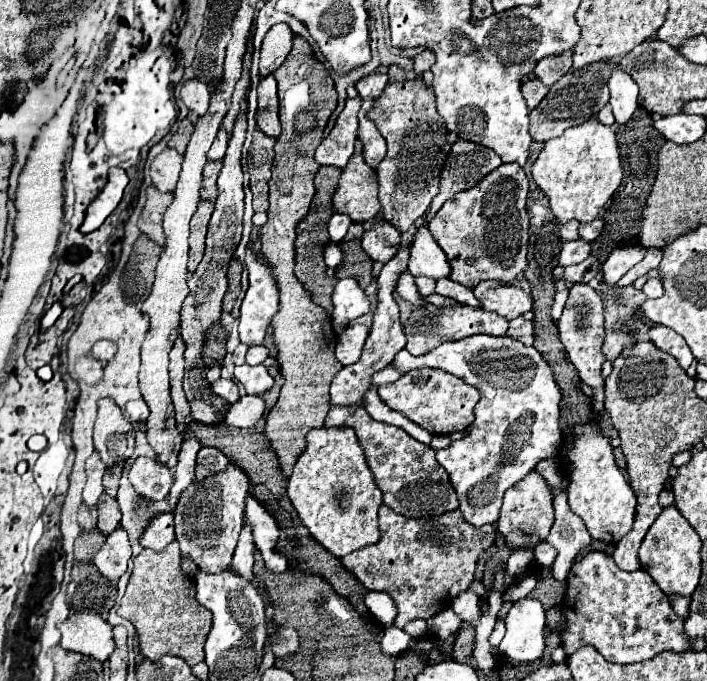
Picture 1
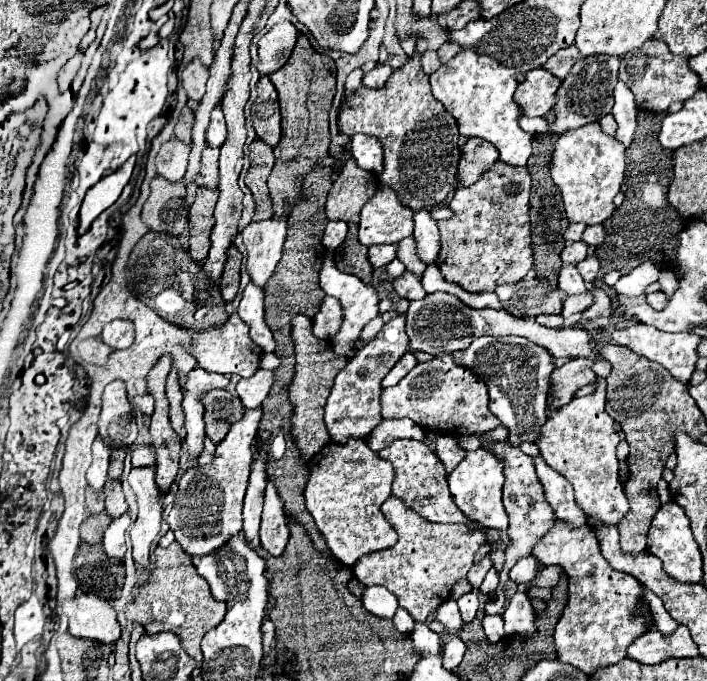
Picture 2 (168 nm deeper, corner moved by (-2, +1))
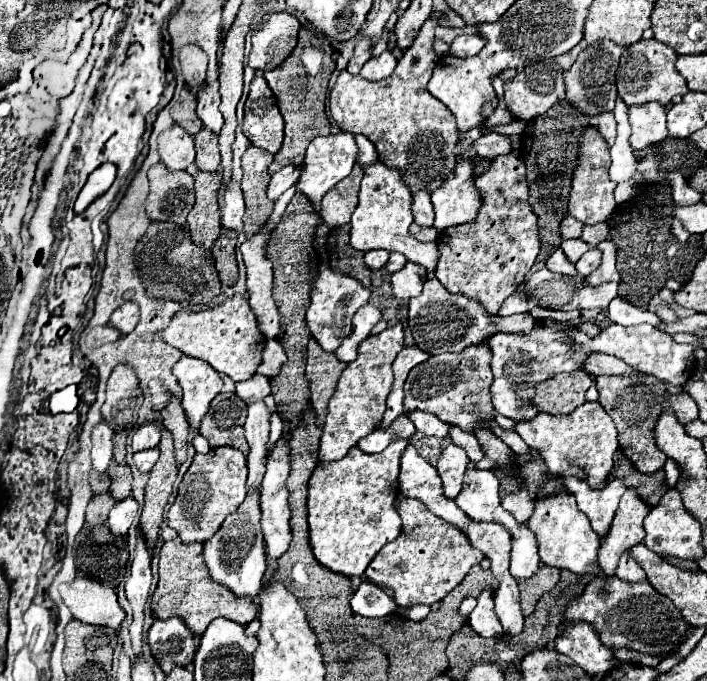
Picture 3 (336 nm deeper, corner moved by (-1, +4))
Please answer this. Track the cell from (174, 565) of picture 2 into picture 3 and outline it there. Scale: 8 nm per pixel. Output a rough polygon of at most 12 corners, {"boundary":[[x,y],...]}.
{"boundary":[[202,544],[160,546],[152,616],[198,638],[214,618],[252,622],[256,604],[210,580]]}

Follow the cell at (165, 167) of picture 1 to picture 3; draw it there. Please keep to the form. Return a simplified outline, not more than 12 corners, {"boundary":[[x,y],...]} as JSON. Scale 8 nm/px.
{"boundary":[[176,124],[158,136],[168,170],[188,170],[194,138]]}

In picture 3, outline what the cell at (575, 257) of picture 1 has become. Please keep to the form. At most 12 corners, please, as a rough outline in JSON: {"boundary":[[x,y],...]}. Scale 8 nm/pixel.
{"boundary":[[564,240],[560,244],[574,264],[588,250],[584,240]]}

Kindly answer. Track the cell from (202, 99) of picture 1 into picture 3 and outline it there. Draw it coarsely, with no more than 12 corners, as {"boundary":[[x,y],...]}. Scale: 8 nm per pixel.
{"boundary":[[198,46],[180,52],[182,76],[190,88],[206,80],[208,56]]}

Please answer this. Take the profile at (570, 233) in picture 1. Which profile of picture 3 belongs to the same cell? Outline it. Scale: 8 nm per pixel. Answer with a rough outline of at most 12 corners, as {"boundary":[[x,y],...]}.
{"boundary":[[566,216],[560,224],[564,238],[580,238],[584,226]]}

